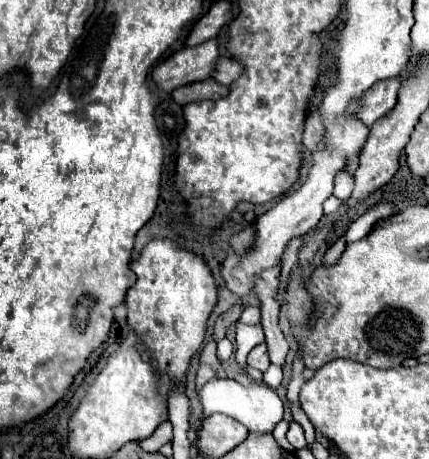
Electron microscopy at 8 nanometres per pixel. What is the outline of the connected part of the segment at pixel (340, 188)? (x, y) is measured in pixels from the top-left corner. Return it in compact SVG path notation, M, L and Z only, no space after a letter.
M341 169L341 171L335 175L335 189L333 189L333 195L339 197L341 201L347 201L347 199L351 197L351 193L353 193L353 183L355 183L353 175L347 173L345 169Z

